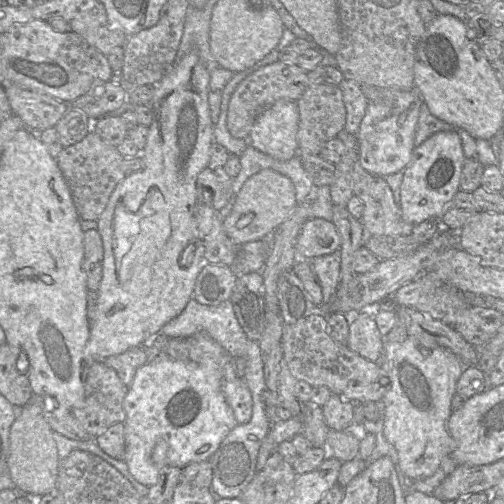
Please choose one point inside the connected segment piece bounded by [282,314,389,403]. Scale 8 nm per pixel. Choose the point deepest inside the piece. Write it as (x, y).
(313, 356)

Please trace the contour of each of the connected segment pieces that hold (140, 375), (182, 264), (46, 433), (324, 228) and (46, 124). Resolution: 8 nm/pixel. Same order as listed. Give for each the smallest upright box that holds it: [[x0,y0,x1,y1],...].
[[124,353,238,487],[84,50,214,366],[7,404,61,497],[296,218,341,262],[4,86,70,133]]

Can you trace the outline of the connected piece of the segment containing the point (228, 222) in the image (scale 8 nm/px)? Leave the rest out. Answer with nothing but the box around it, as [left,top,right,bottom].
[223,169,297,245]

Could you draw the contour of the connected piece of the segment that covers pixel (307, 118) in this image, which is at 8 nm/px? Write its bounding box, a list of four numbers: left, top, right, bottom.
[296,84,346,156]

